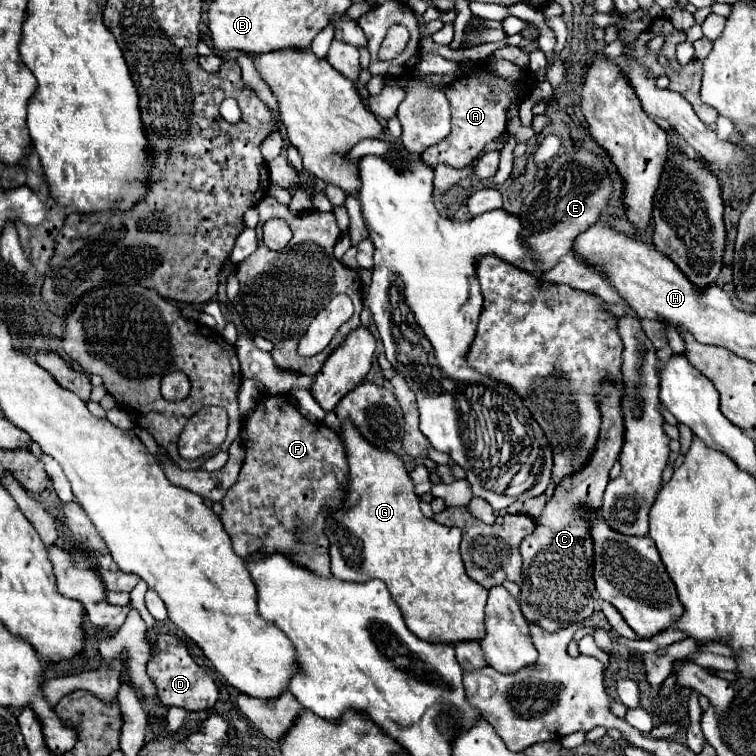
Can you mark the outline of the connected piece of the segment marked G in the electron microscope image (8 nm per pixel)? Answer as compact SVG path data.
M344 421L344 423L342 423L338 435L340 435L340 441L344 443L344 447L346 447L346 461L348 461L350 473L348 473L348 487L344 489L344 499L342 499L342 503L340 503L336 509L328 511L328 517L326 517L326 529L324 529L324 533L326 533L328 541L330 541L332 575L338 577L338 579L344 579L344 581L346 581L346 579L348 579L348 581L368 581L368 579L374 579L374 577L382 579L382 581L386 583L386 587L388 587L388 591L390 591L394 603L400 607L406 627L408 627L416 637L420 637L420 639L424 639L424 641L428 641L428 643L458 643L458 641L470 641L470 639L478 641L478 639L482 639L482 637L484 637L484 607L486 607L486 595L488 595L488 591L486 591L484 587L476 585L476 583L466 575L466 571L464 571L464 563L462 563L460 551L458 551L460 537L462 537L460 529L440 525L440 523L436 523L434 519L428 519L428 517L422 515L422 511L420 511L420 497L414 493L414 483L412 483L412 479L410 479L410 475L408 475L408 471L406 471L406 467L404 467L404 461L402 461L396 453L392 453L392 451L382 451L382 449L378 449L378 447L372 447L372 445L360 435L360 431L356 431L354 423L350 423L350 421Z

